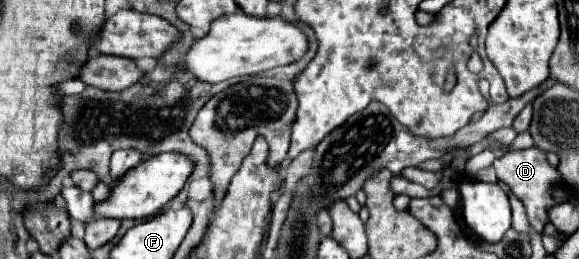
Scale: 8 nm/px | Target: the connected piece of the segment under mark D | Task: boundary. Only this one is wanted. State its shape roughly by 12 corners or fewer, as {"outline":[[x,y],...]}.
{"outline":[[539,148],[493,162],[541,232],[561,180]]}

